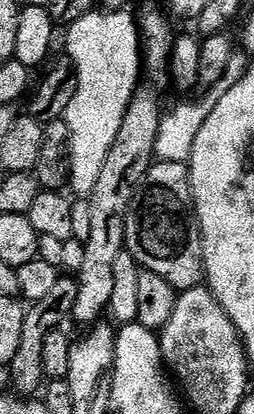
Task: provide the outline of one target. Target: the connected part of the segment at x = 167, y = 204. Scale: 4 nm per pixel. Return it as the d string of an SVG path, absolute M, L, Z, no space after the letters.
M169 160L153 163L148 169L148 173L140 179L140 184L136 187L134 198L128 207L128 213L124 216L124 246L126 251L136 260L137 265L143 271L158 274L158 278L166 278L170 286L175 288L177 293L185 292L197 287L204 280L204 255L200 249L200 229L196 227L196 213L192 207L192 186L190 183L190 168L187 163L175 164Z

